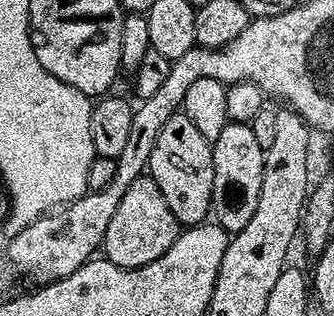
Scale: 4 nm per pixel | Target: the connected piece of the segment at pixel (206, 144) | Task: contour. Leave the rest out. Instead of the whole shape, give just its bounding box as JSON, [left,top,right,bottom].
[147,114,213,226]

